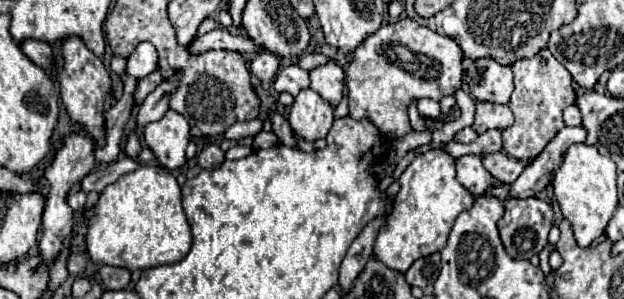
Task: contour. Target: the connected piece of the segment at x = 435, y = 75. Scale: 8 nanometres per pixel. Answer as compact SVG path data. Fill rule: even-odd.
M409 17L387 23L353 53L353 61L347 69L349 117L357 121L369 119L387 141L403 137L413 131L407 117L411 101L423 97L441 101L461 89L461 61L463 51L455 39L421 27Z

